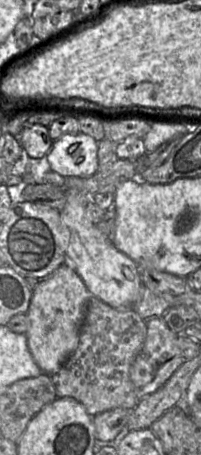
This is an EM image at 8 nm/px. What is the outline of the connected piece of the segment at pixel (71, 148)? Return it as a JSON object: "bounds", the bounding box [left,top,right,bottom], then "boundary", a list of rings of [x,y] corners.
{"bounds":[47,134,99,178],"boundary":[[[64,134],[53,141],[51,149],[47,153],[47,160],[52,171],[61,176],[87,178],[99,171],[98,141],[87,134]]]}

